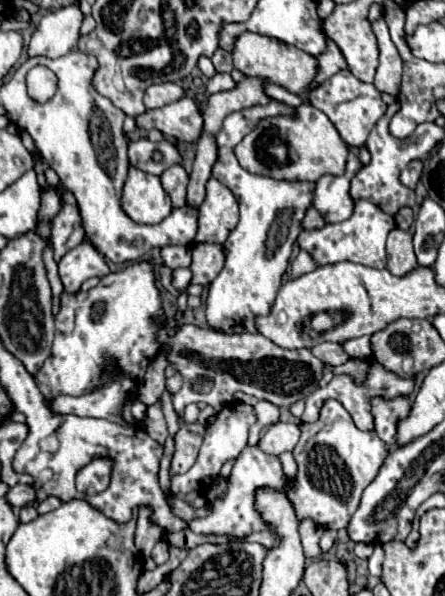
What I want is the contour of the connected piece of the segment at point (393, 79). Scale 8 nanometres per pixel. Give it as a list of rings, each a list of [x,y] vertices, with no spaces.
[[[383,18],[375,20],[371,24],[371,28],[373,28],[373,32],[377,36],[377,42],[379,42],[379,68],[377,68],[373,84],[379,92],[387,92],[391,96],[397,96],[399,86],[401,86],[403,62],[399,58],[399,52],[395,50],[395,44],[391,42],[385,20]]]

